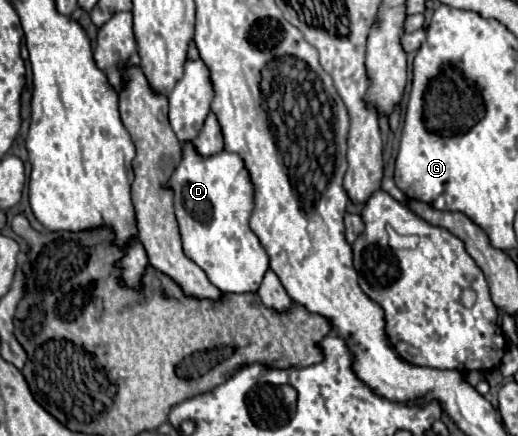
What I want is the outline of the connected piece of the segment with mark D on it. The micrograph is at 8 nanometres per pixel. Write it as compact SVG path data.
M184 142L182 160L168 178L168 182L164 184L164 188L174 192L174 210L186 256L194 260L206 272L208 280L222 292L232 292L232 294L256 292L262 282L262 274L268 270L268 254L262 248L258 236L248 226L248 218L254 208L254 188L242 158L226 150L212 156L200 156L192 142Z

